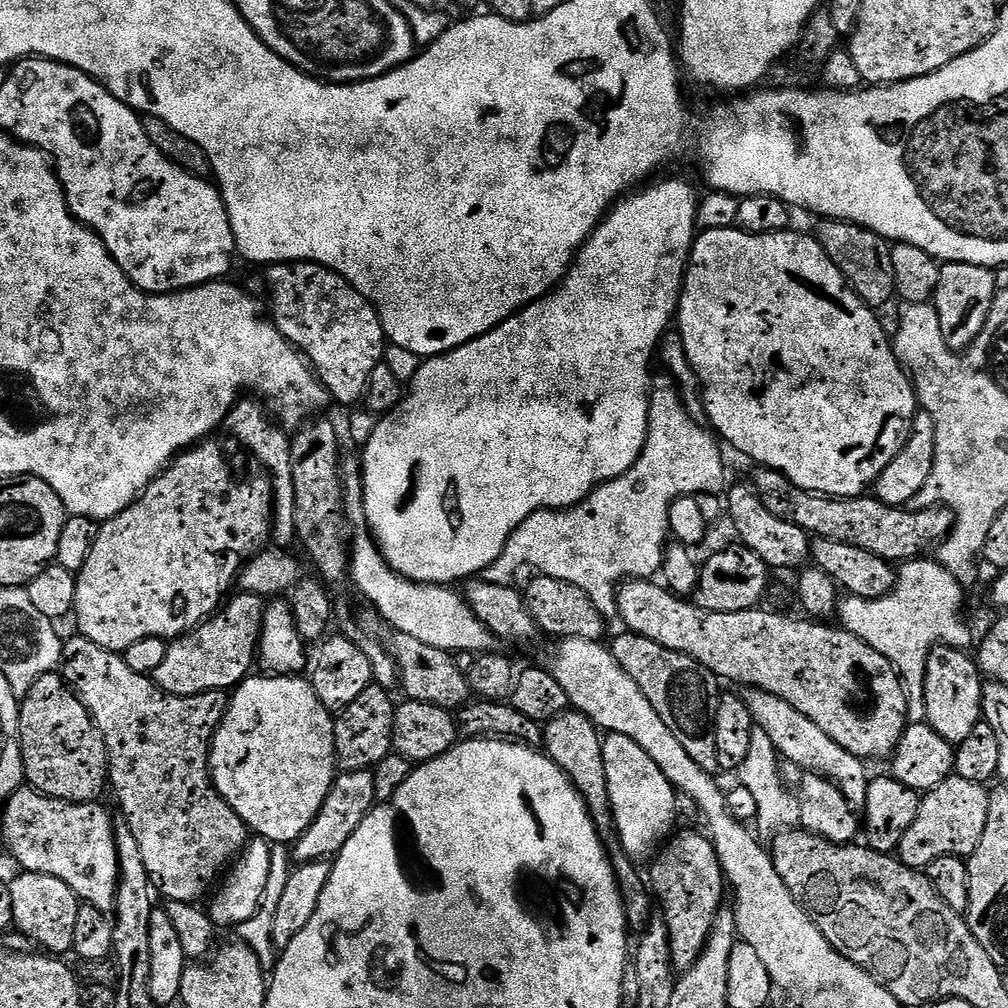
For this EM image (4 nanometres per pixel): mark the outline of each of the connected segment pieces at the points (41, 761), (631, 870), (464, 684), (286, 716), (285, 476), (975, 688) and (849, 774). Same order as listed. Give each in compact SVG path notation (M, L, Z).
M59 671L47 672L42 678L38 678L34 682L34 686L30 686L30 690L19 701L20 706L20 757L24 763L24 779L27 787L35 788L37 792L46 794L50 798L58 798L65 800L71 804L90 804L101 799L104 788L109 787L108 778L108 751L106 750L106 742L102 738L102 734L96 729L96 723L92 721L92 716L88 713L88 707L83 704L77 697L76 693L64 683L63 675Z
M569 710L558 714L543 725L543 751L570 778L572 785L584 799L584 805L596 824L601 840L606 845L606 851L612 861L612 869L616 875L616 885L620 887L620 901L624 904L624 916L628 920L629 929L640 930L647 925L654 912L654 900L650 895L649 885L636 873L637 865L620 849L620 842L612 822L612 807L610 806L610 790L606 786L606 762L602 762L601 729L586 714Z
M392 630L387 633L386 647L400 671L399 687L404 688L404 696L409 700L426 702L439 708L459 710L469 703L473 691L463 667L456 665L457 657L450 652L438 650L438 646L426 646L411 634Z
M252 674L231 693L228 709L210 745L210 771L218 794L238 813L257 837L291 845L314 822L332 781L338 775L333 713L318 702L311 679L303 675Z
M241 398L228 411L227 427L232 427L236 440L265 468L267 479L272 481L272 535L271 543L277 549L291 549L296 540L294 522L294 466L292 465L292 436L270 415L256 398Z
M937 646L933 648L926 662L925 672L925 714L926 723L946 742L954 746L966 741L974 726L982 720L982 694L985 681L977 661L968 657L967 651L958 648Z
M748 688L743 693L746 706L752 715L752 723L755 727L766 730L770 737L770 742L774 742L777 753L785 761L788 760L798 767L804 768L805 773L824 776L831 784L836 784L842 790L846 802L857 810L863 809L866 802L866 790L870 779L869 765L865 761L859 760L850 750L842 750L826 730L822 730L806 714L801 714L799 710L794 710L786 698L778 698L769 692L763 692L760 688Z

